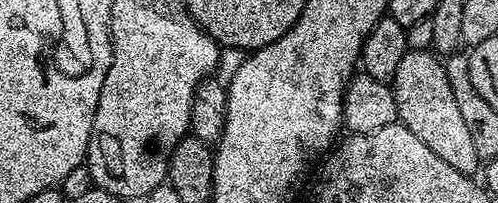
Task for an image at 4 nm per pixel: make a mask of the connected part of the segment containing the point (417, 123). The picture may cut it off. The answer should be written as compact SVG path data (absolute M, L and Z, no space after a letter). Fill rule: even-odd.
M408 50L405 58L401 58L401 66L397 66L393 91L399 114L398 123L417 134L417 138L421 138L425 146L437 154L437 158L449 162L453 170L461 170L461 174L469 177L474 177L480 171L481 161L477 146L473 146L469 125L463 121L461 109L453 99L453 89L449 86L444 61L434 51Z

